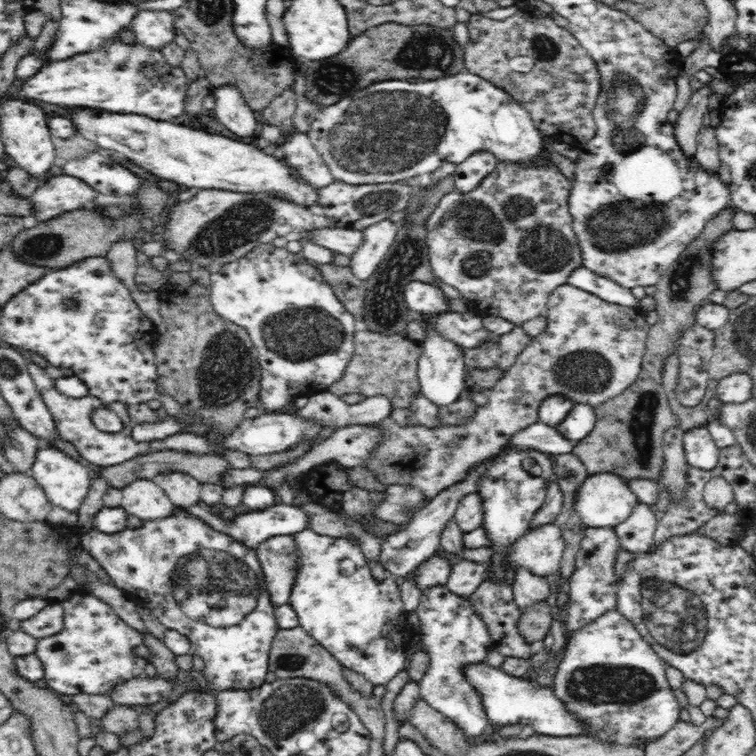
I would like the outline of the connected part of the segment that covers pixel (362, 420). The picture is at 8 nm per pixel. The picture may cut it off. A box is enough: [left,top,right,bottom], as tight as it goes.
[292,390,390,428]

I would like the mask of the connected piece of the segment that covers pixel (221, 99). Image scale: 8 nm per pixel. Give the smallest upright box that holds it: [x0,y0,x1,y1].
[213,85,258,136]

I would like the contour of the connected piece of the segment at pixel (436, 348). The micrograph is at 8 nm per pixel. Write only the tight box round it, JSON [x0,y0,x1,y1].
[417,320,466,406]

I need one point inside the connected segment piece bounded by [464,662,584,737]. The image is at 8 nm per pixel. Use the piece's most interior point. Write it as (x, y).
(507, 700)

